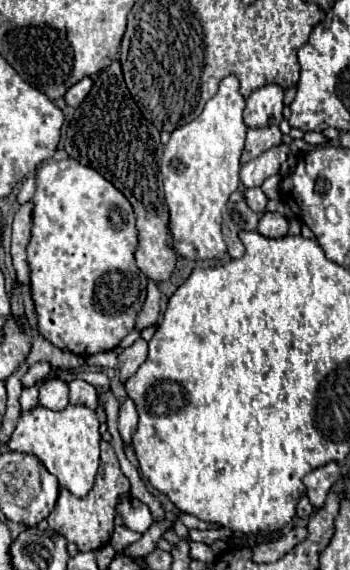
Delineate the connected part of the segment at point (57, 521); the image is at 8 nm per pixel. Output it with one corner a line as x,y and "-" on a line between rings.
102,440
100,444
102,454
100,454
100,470
96,476
96,484
90,490
86,498
76,498
68,490
60,488
60,496
56,502
54,512
48,516
48,528
50,532
56,532
64,536
68,542
74,542
80,552
90,552
90,550
100,550
110,542
110,536
114,532
114,518
116,518
116,504
118,500
130,492
130,482
120,470
120,462
114,454
114,448

